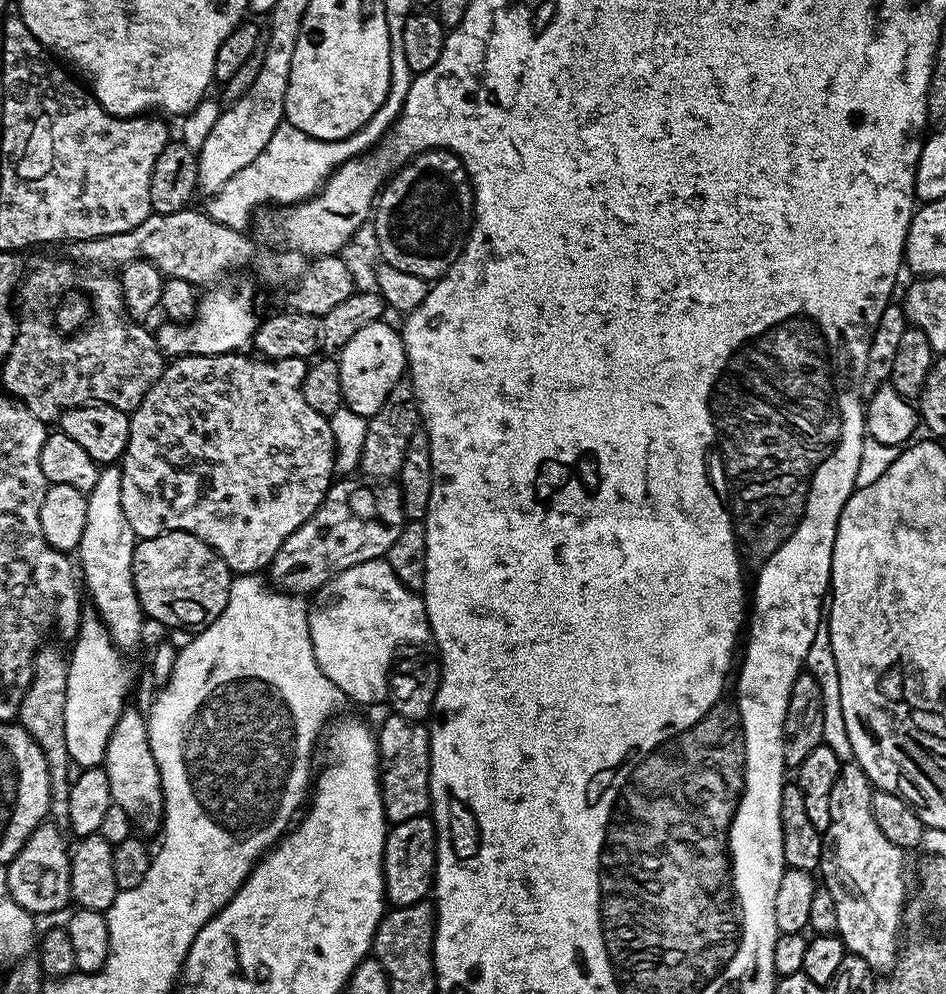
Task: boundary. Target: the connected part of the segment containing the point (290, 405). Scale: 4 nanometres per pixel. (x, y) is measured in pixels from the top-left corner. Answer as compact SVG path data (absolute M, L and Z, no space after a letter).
M227 352L221 356L182 356L173 359L165 367L160 381L130 413L128 445L119 469L122 474L122 510L126 510L126 522L130 522L137 538L149 540L163 532L189 532L206 542L206 546L213 548L233 574L256 574L267 569L278 554L282 542L286 542L286 538L290 538L290 534L294 534L294 530L298 530L302 522L309 520L314 510L318 510L318 506L326 498L336 472L336 439L332 433L331 419L323 416L306 400L304 379L309 365L304 360L266 360L255 355L244 355L248 354Z

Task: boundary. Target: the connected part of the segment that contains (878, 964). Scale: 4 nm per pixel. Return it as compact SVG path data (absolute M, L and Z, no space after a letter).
M841 763L834 790L830 790L830 826L822 833L824 845L818 876L823 887L828 888L830 895L834 897L834 906L838 910L836 932L842 938L845 949L853 956L866 958L873 970L884 974L898 959L898 941L902 936L904 906L910 892L910 884L909 881L908 884L904 881L905 849L894 846L894 842L890 842L890 838L886 838L886 834L878 830L878 822L874 822L873 791L872 781L861 770L859 764Z

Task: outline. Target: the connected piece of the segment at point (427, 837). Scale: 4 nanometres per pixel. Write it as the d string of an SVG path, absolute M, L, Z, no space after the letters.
M431 815L391 825L384 837L384 894L387 903L397 908L417 904L433 891L435 879L436 826Z

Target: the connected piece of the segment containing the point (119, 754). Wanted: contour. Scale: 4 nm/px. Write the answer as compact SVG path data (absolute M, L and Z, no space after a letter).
M125 710L121 714L113 733L110 734L102 767L106 778L110 778L112 803L126 810L126 814L132 819L133 829L141 833L159 833L164 819L164 791L160 785L160 771L150 750L148 721L141 713L139 716L136 712Z

